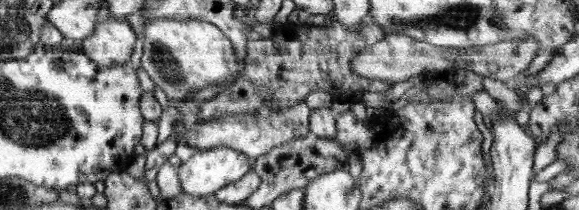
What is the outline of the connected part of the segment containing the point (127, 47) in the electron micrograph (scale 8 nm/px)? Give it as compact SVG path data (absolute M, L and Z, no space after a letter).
M109 17L109 21L99 23L91 39L83 41L83 53L101 67L129 65L129 59L135 53L135 43L137 33L127 21Z

